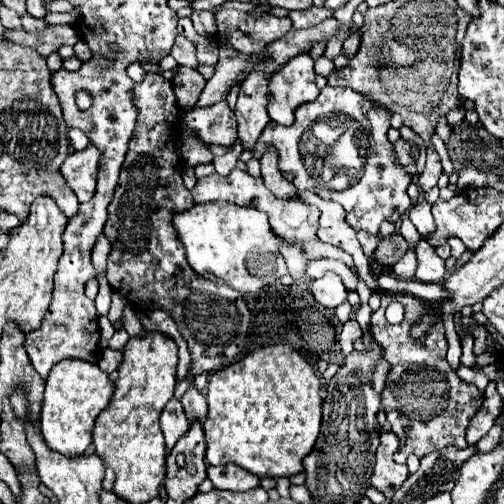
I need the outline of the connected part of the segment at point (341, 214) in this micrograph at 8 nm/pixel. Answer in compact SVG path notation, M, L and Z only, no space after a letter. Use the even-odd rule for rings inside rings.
M298 191L298 197L308 203L308 205L314 205L320 209L320 225L318 225L318 237L326 243L332 243L340 249L344 249L346 253L352 255L354 259L354 265L356 265L356 271L358 271L358 277L372 289L372 293L378 293L378 287L376 287L376 279L370 275L370 269L368 269L368 259L366 255L362 253L362 247L356 239L356 231L348 225L346 221L346 209L340 205L340 203L334 203L334 201L324 201L320 199L316 193L312 191Z

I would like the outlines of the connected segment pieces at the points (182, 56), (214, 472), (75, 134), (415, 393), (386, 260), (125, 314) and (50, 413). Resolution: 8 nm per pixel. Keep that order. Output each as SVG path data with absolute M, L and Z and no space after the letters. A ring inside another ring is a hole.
M182 35L176 37L170 55L178 61L178 65L188 65L188 67L196 67L198 65L198 59L194 55L194 45Z
M208 465L208 479L214 483L216 489L230 489L230 491L248 491L258 487L260 479L254 473L240 469L238 465Z
M70 129L70 131L68 131L68 137L70 137L72 147L78 149L78 151L88 145L88 137L86 137L82 131L78 131L78 129Z
M382 295L382 305L376 313L372 313L370 333L382 345L384 359L392 365L392 371L386 377L386 389L382 391L382 409L386 411L388 423L392 431L400 439L400 447L394 453L396 463L406 463L406 457L414 453L416 457L424 457L436 449L446 445L454 445L458 449L468 447L464 441L464 429L470 419L476 415L476 409L482 405L482 395L476 385L464 383L456 371L446 361L446 335L442 325L434 325L420 341L412 341L408 337L408 325L420 317L420 309L424 309L424 301L410 295ZM390 301L398 301L404 305L404 321L400 325L390 325L384 317L384 311ZM434 409L442 409L434 413Z
M394 233L392 237L386 237L386 239L382 235L378 235L378 239L380 239L380 243L374 251L374 259L382 265L388 265L388 267L396 265L398 259L408 251L408 241L398 233Z
M126 305L124 311L122 311L122 321L124 321L124 327L130 335L140 335L142 333L142 323L138 319L138 313L136 309L132 309L132 305Z
M64 359L56 363L46 379L44 403L40 413L40 431L48 447L68 457L82 455L92 443L92 427L98 413L110 405L114 387L114 381L98 367L98 363L94 365L80 359Z

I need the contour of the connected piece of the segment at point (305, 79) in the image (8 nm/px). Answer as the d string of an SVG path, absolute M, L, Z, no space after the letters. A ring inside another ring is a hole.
M306 53L292 57L272 75L272 101L268 105L270 119L280 125L292 125L296 105L316 99L318 93L312 57Z

